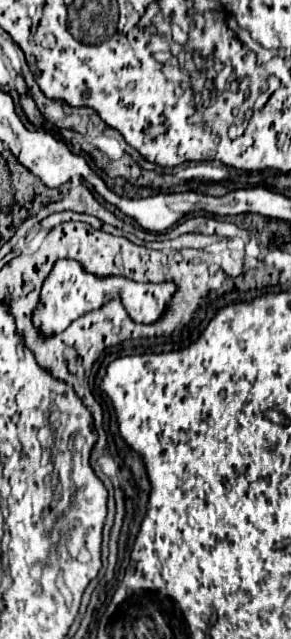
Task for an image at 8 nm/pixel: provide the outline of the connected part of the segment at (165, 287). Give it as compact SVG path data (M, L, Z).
M59 259L51 273L47 275L43 287L41 287L41 297L39 305L33 313L33 325L39 329L43 337L53 337L69 327L71 321L77 317L103 307L111 299L121 299L123 307L127 309L129 317L137 323L155 323L163 313L165 307L175 293L175 283L137 283L127 277L95 277L93 273L87 273L83 265L75 259Z

